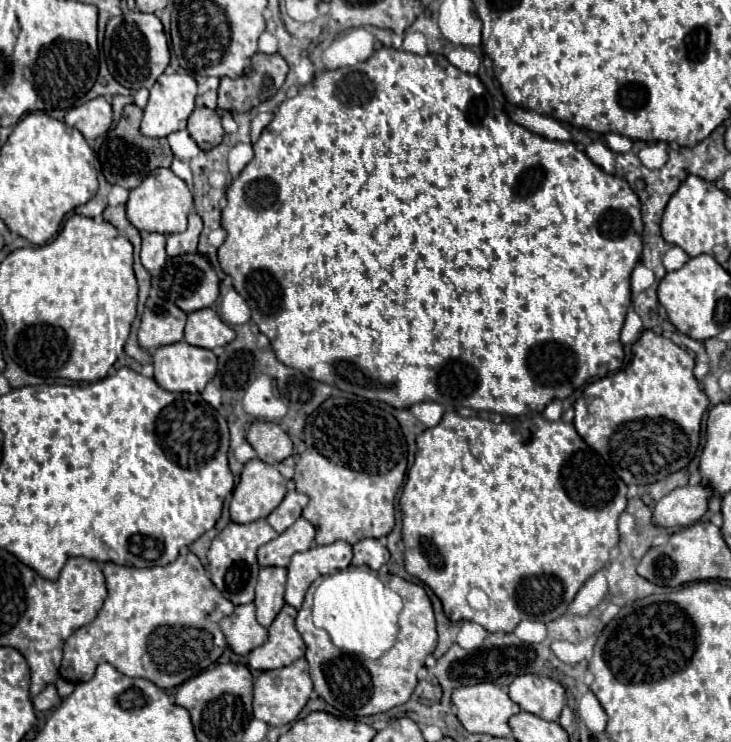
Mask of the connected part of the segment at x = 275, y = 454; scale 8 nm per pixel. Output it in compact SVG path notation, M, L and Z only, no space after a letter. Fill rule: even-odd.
M253 421L247 431L247 441L255 449L257 457L265 463L281 463L293 453L293 443L289 435L277 425L269 421Z

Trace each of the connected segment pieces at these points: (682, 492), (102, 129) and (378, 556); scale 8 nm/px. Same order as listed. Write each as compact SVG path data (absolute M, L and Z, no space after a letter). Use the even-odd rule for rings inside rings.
M705 485L679 487L665 495L653 509L653 525L657 527L687 527L699 521L705 511L711 493Z
M105 97L91 99L65 115L65 123L79 129L87 141L105 135L113 123L111 103Z
M361 539L353 545L353 565L367 565L379 571L381 565L389 561L389 551L377 539Z

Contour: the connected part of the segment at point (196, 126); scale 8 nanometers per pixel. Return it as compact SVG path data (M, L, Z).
M197 107L191 113L191 117L187 121L187 131L195 139L199 149L203 149L203 151L217 147L223 139L221 119L213 109L207 109L207 107Z

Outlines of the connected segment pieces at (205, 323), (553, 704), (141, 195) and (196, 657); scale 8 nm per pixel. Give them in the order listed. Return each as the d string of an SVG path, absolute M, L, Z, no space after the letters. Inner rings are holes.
M199 309L189 313L185 325L185 341L195 347L215 349L235 339L235 331L221 321L213 309Z
M545 675L517 677L509 685L509 697L523 709L545 721L557 721L565 705L565 689Z
M155 169L149 177L143 179L143 183L129 193L127 201L127 219L133 227L139 231L149 233L181 233L187 229L187 215L193 207L193 195L183 179L179 179L171 169Z
M187 547L181 549L181 555L171 565L165 567L135 569L105 563L103 573L107 579L109 595L99 615L91 623L79 627L65 641L61 663L63 679L71 683L83 683L95 675L99 663L111 663L127 677L141 677L155 683L161 689L173 689L183 681L199 675L201 671L209 669L223 655L227 641L219 629L219 621L225 615L231 615L235 611L235 605L229 599L225 599L219 593L219 589L215 589L199 557L193 555Z

